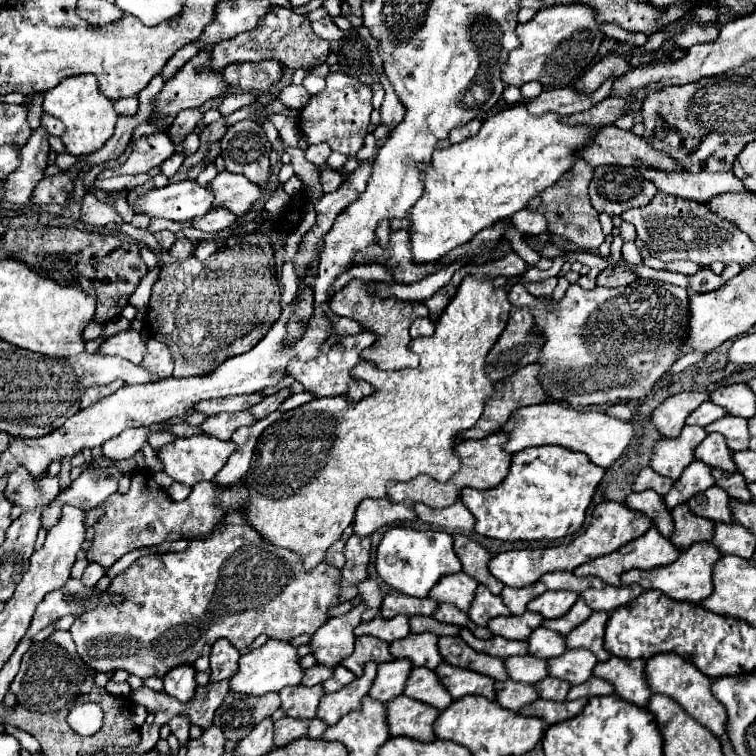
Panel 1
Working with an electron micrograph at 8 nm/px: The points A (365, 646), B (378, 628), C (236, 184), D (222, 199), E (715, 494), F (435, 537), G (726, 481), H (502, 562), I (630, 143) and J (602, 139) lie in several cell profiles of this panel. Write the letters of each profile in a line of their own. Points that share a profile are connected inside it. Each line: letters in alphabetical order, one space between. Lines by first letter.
A
B
C D
E
F
G
H
I J

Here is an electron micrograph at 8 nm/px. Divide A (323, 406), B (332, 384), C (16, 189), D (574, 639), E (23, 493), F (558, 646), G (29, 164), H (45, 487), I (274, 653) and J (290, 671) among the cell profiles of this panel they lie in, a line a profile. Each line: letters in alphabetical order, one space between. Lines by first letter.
A
B
C G
D
E H
F
I J

